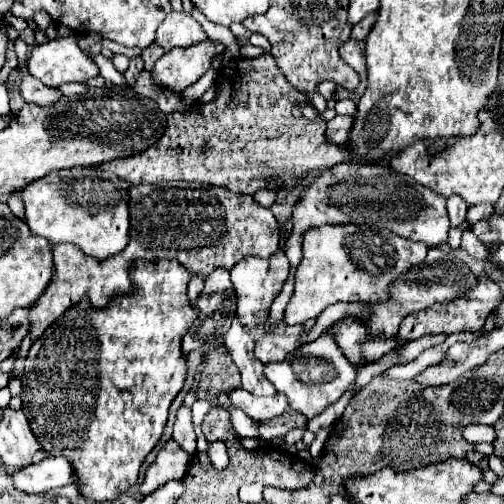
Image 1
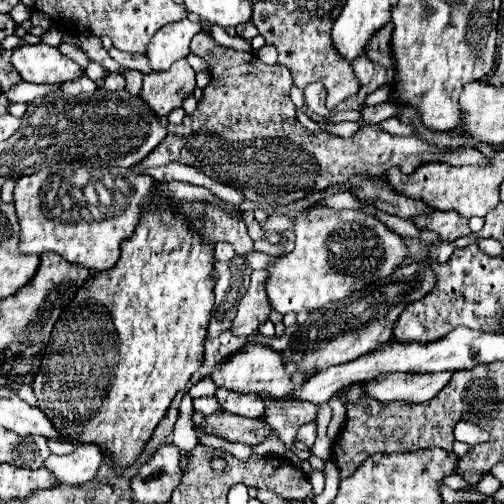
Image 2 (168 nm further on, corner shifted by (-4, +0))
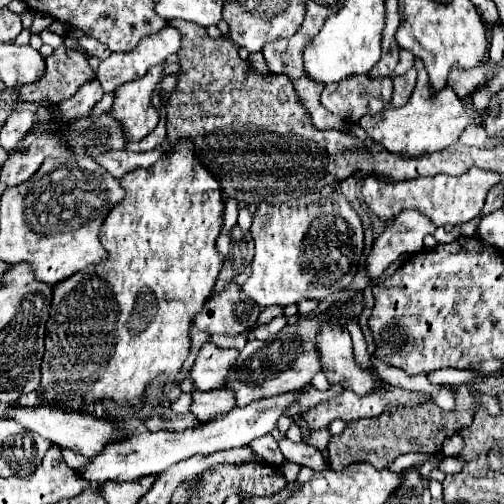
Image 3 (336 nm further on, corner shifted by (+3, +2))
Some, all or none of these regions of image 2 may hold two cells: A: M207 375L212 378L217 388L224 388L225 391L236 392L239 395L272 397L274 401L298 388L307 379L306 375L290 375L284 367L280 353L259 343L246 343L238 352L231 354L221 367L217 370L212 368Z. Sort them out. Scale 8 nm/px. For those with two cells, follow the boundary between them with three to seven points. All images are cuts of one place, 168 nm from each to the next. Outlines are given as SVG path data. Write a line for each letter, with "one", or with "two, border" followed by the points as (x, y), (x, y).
A: one

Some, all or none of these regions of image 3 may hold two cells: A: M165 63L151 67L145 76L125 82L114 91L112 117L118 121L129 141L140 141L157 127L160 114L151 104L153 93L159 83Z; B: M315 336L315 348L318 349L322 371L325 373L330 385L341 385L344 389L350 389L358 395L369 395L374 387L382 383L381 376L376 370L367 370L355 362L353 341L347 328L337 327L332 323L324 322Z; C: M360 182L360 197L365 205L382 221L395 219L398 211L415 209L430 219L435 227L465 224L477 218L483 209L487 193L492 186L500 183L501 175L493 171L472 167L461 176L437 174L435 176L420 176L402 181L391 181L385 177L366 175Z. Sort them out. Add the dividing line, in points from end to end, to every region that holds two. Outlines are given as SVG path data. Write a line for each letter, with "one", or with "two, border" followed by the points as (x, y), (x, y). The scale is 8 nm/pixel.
A: one
B: one
C: one

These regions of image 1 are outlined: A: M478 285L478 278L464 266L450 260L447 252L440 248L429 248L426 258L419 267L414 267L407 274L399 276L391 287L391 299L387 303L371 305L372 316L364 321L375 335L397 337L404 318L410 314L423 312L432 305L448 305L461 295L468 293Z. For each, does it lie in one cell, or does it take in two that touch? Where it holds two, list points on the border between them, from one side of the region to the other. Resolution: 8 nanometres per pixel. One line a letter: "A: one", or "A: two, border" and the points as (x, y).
A: one

